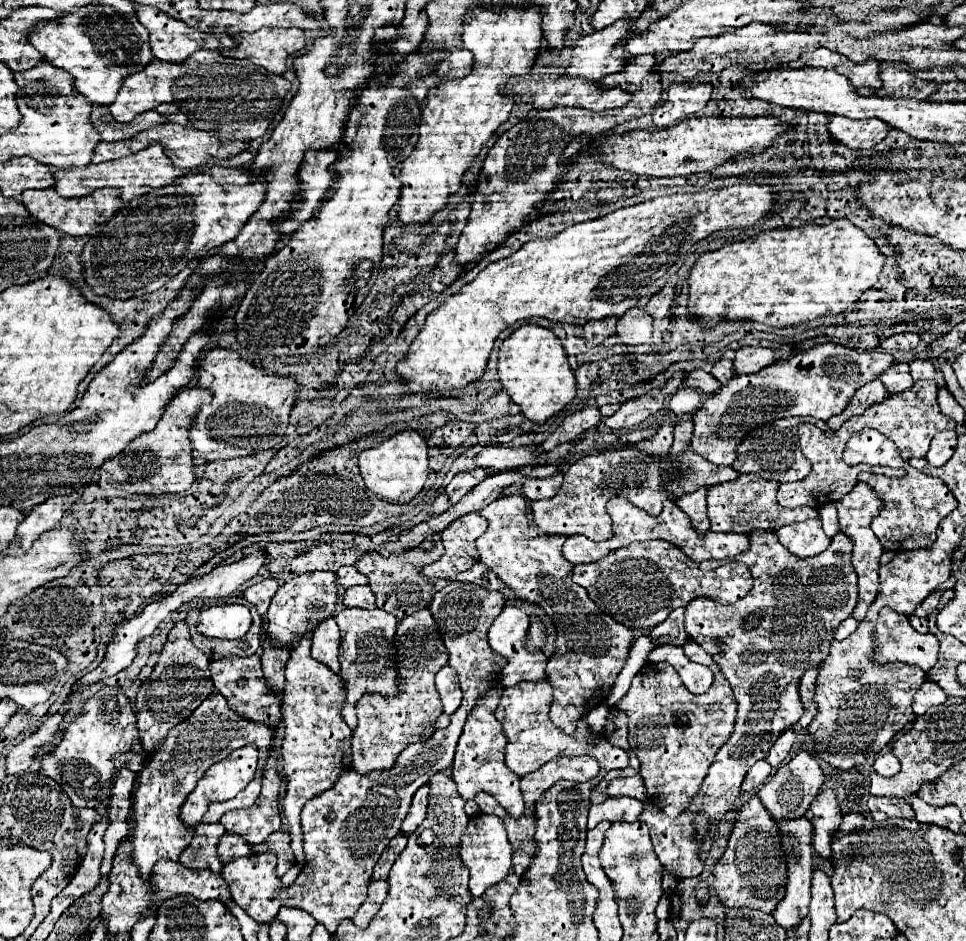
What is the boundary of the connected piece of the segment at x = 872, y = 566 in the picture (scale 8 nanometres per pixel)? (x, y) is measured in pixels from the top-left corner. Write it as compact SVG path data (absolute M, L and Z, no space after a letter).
M857 482L849 494L845 494L841 500L835 502L841 532L845 532L853 542L853 558L851 560L853 560L853 568L859 576L859 602L853 612L853 618L859 622L865 618L865 612L869 610L869 606L873 604L873 600L877 596L877 580L879 580L877 570L879 570L879 558L883 554L883 546L877 540L877 536L873 536L873 532L871 532L871 520L883 510L881 502L883 500L879 498L879 494L869 484L863 484L863 482Z

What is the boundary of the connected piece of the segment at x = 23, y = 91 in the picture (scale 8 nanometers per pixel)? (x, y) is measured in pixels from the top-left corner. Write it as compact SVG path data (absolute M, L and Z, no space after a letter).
M37 64L35 68L31 68L31 70L25 70L25 72L15 72L15 81L17 83L17 86L19 86L19 90L16 96L16 103L17 103L17 98L21 98L23 101L23 98L25 96L33 96L33 94L69 94L71 90L75 90L73 88L73 82L71 82L71 76L67 74L67 72L63 72L61 68L55 68L55 66L51 66L51 64Z

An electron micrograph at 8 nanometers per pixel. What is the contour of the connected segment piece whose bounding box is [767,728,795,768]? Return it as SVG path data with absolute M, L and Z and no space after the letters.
M787 728L787 732L783 732L783 736L779 736L779 740L771 746L771 752L767 756L767 762L777 768L783 764L783 760L789 756L789 750L795 742L795 730L793 728Z

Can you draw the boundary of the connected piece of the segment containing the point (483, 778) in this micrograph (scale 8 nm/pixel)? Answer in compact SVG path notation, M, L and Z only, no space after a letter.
M493 684L483 696L479 696L479 704L471 710L467 716L463 734L457 744L455 760L453 760L453 780L457 782L457 790L465 800L471 800L479 790L491 792L495 800L509 812L511 818L519 818L523 814L523 796L519 790L519 776L513 774L505 762L503 762L503 750L505 750L505 734L501 730L501 724L495 718L495 708L499 702L503 688L501 684Z

